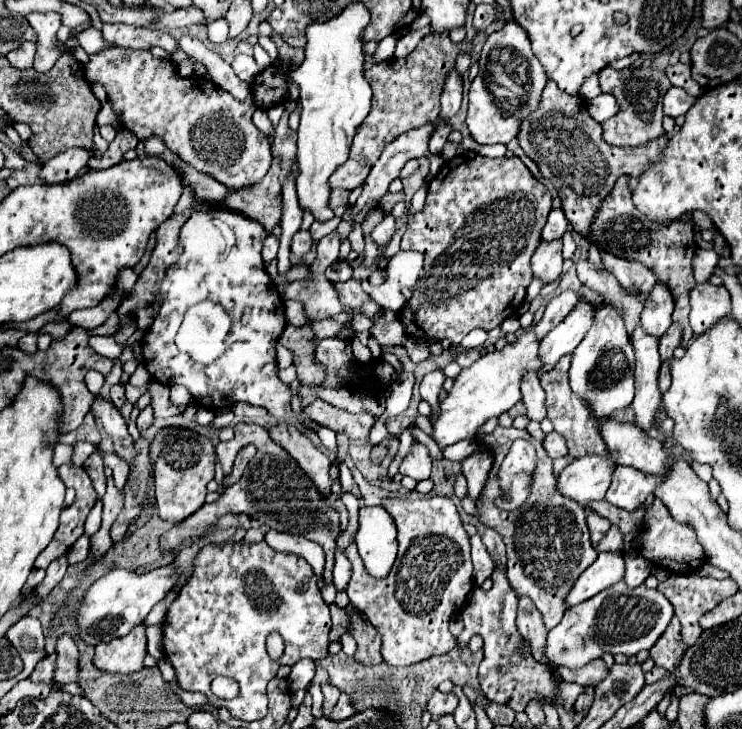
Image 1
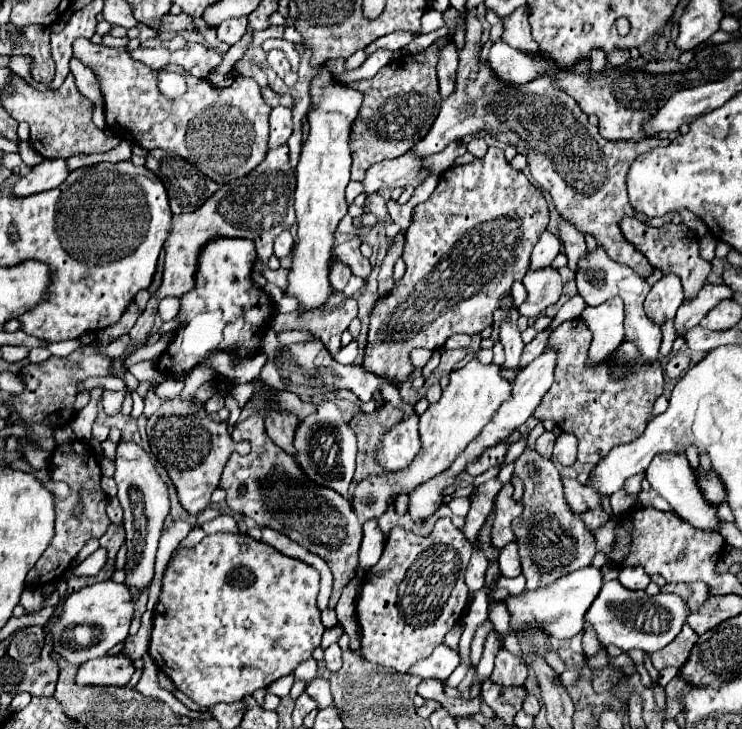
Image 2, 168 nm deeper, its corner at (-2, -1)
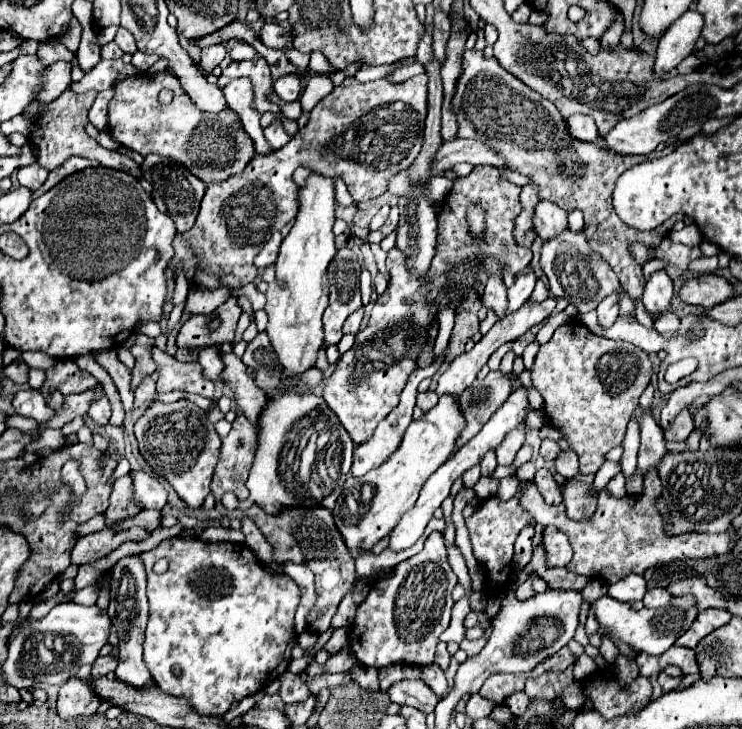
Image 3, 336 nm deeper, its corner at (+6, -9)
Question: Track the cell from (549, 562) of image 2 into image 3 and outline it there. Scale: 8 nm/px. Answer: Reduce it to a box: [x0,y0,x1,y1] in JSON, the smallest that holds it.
[541,525,573,569]

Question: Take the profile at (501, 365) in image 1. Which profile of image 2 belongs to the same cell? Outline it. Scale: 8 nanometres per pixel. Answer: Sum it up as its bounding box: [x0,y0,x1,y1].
[351,359,511,519]

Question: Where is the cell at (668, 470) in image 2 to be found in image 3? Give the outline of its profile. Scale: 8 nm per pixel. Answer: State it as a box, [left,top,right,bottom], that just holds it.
[633,409,667,475]

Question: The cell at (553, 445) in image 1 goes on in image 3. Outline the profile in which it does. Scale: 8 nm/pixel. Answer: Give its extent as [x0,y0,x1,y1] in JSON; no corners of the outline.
[553,449,579,479]

